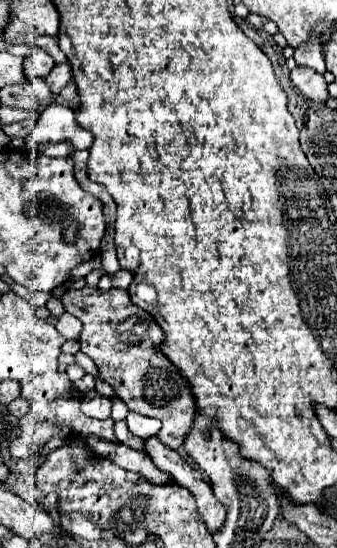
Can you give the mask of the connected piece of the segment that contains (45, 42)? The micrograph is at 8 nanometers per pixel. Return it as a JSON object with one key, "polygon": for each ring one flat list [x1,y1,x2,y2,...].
{"polygon":[[38,36,38,38,36,38,36,44,38,44,42,50,46,50,48,54,60,54,58,42,56,42,56,38,52,38,52,36]]}

